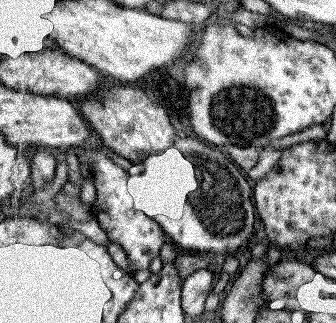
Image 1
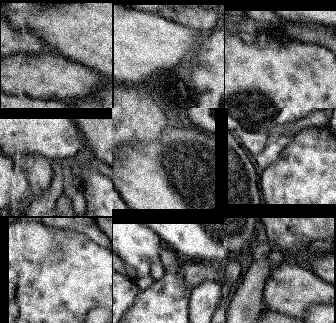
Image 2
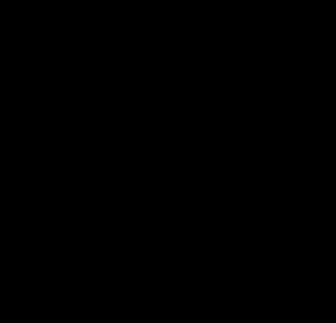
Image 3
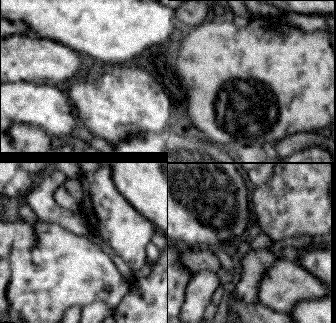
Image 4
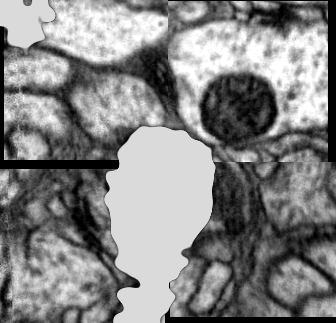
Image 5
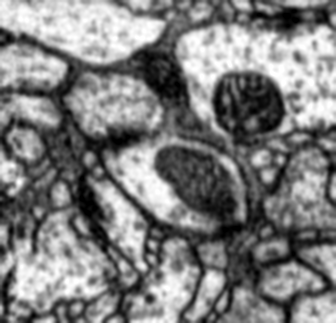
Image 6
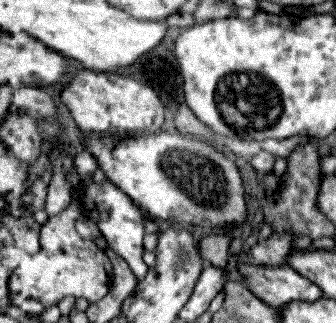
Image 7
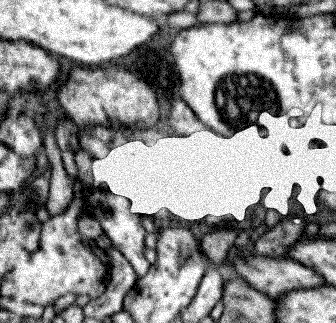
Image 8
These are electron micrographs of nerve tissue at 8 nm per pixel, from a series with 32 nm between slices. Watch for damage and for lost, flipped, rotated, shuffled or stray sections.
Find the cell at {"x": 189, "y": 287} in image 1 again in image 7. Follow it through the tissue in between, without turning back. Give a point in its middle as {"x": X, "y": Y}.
{"x": 209, "y": 283}

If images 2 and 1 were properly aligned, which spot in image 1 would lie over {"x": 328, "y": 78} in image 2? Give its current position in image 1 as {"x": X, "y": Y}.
{"x": 328, "y": 74}

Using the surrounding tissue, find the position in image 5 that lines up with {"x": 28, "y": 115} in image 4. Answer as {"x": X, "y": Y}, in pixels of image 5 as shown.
{"x": 30, "y": 123}

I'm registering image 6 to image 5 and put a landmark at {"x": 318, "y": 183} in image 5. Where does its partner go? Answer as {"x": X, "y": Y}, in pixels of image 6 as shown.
{"x": 322, "y": 191}

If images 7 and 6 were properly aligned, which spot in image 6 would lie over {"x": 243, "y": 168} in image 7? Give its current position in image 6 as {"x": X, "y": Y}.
{"x": 242, "y": 166}

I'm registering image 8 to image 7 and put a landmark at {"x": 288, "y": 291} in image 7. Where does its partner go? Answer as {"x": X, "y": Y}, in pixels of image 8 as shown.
{"x": 292, "y": 282}

